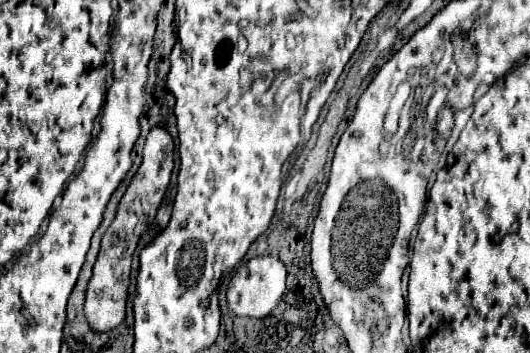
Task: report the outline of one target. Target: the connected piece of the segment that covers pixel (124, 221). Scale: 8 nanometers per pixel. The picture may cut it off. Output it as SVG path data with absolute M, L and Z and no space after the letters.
M155 125L147 135L147 143L143 149L143 163L137 169L135 177L131 179L131 183L119 203L119 209L117 209L117 215L115 215L111 227L103 235L101 251L99 251L97 263L93 267L93 277L87 285L87 299L85 299L87 321L97 333L111 331L125 319L133 253L137 249L141 233L155 219L157 209L163 201L163 195L169 187L171 171L173 171L173 149L175 149L175 143L173 143L173 137L169 135L169 131L161 125Z

